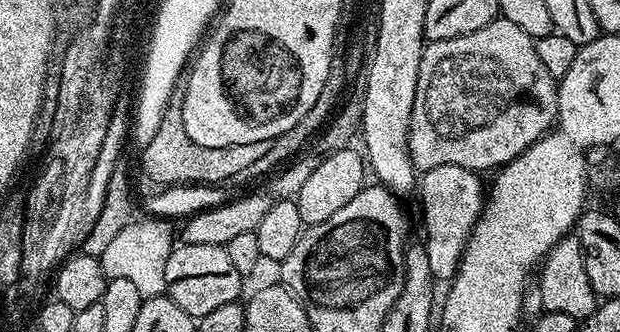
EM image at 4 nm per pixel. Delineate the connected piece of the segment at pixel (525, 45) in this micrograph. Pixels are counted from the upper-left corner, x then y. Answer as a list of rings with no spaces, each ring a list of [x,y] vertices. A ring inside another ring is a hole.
[[[506,17],[446,41],[430,41],[421,53],[417,98],[409,124],[409,158],[418,171],[440,165],[467,167],[474,171],[496,170],[527,152],[554,128],[557,119],[558,82],[543,67],[534,38]]]

